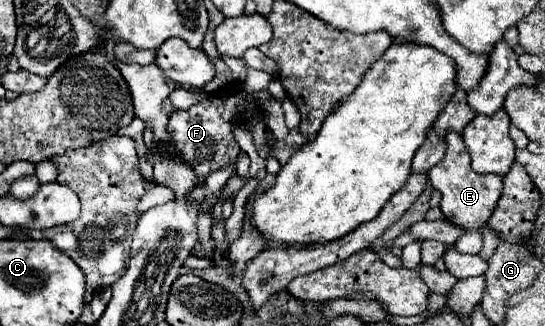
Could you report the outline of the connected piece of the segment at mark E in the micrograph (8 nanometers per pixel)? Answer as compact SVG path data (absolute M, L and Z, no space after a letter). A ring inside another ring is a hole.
M447 131L445 135L445 143L447 143L447 153L445 157L433 167L433 171L427 171L429 181L433 183L433 187L437 191L441 191L443 199L441 199L441 209L445 213L445 217L451 223L457 223L465 229L465 233L457 239L455 247L459 253L469 253L469 255L477 255L481 251L481 235L479 235L479 227L487 223L489 215L493 213L497 199L501 197L501 187L503 187L503 177L499 175L481 175L475 173L471 169L471 159L467 153L467 145L463 141L463 137L455 131Z

